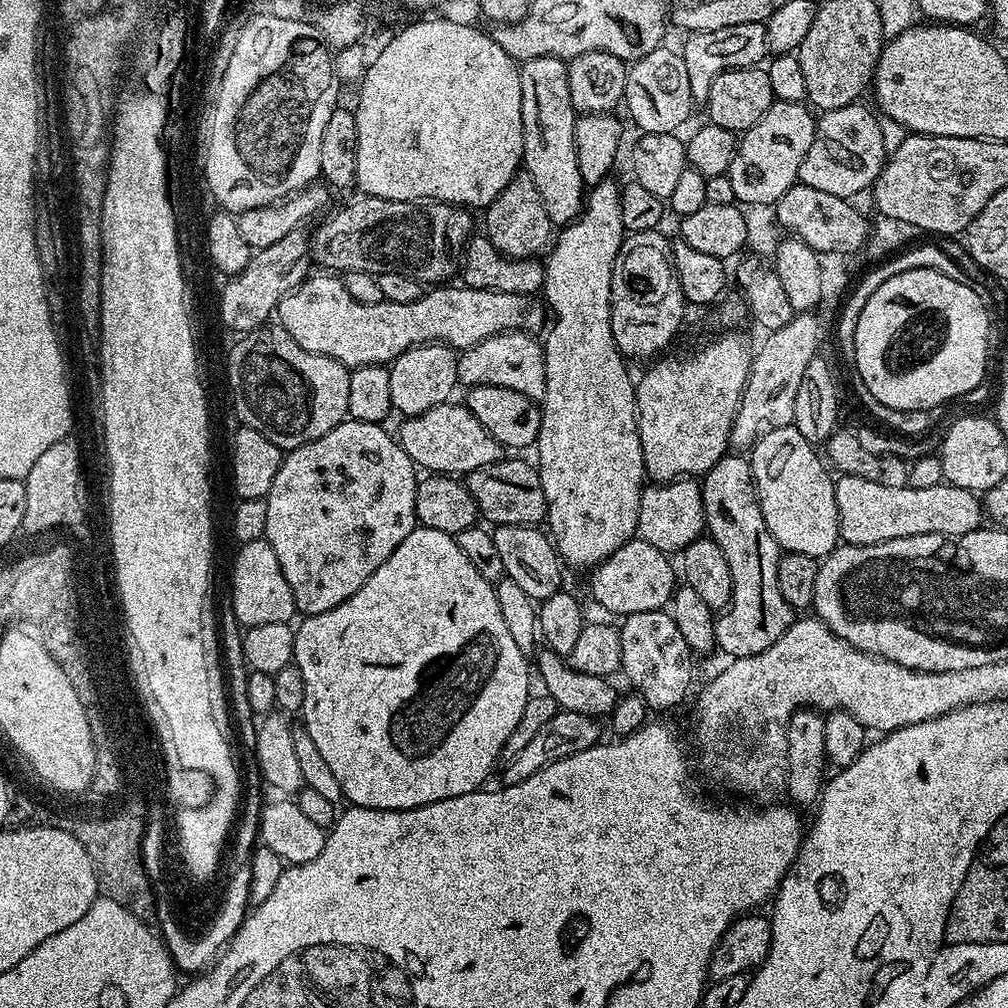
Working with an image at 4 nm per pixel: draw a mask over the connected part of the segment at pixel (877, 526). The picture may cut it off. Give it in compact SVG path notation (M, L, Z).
M841 475L836 480L834 502L838 502L840 539L845 544L881 544L884 540L914 534L961 536L982 527L986 513L977 493L942 482L938 486L910 488L878 486L861 476Z

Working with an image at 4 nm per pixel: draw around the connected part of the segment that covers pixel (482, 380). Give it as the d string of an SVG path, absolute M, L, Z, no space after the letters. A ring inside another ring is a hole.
M517 330L514 332L503 332L502 334L498 334L497 336L491 336L490 338L486 338L482 342L478 342L474 346L470 346L469 348L463 349L457 355L456 358L456 379L459 381L461 385L471 386L474 384L489 384L490 386L506 386L510 390L518 390L522 394L526 394L526 398L530 398L531 400L535 400L537 402L543 401L544 399L544 391L546 390L546 366L544 365L544 349L542 347L541 341L539 339L535 340L535 335L529 334L524 330Z

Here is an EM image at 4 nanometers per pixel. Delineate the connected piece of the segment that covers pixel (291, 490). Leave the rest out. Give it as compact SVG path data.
M346 418L330 434L314 442L293 448L274 474L274 486L266 497L264 539L278 554L278 566L290 582L297 613L304 616L322 614L350 598L398 550L398 542L417 527L416 481L418 469L384 424L358 422Z

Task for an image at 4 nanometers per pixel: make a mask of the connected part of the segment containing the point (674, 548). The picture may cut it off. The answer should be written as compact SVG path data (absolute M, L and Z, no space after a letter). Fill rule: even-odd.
M681 478L667 482L656 482L645 487L640 494L638 506L639 539L650 542L658 550L669 554L683 552L690 542L705 535L704 503L702 502L701 481L696 478Z

